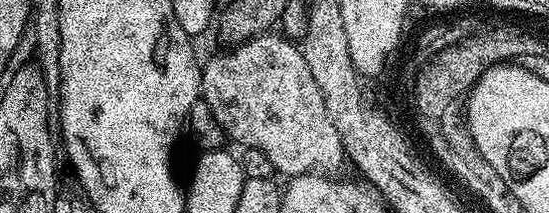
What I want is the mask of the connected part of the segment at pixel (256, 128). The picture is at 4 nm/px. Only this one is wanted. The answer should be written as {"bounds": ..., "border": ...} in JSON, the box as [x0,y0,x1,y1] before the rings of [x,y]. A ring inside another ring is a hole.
{"bounds":[201,34,347,178],"border":[[[262,34],[260,36],[252,36],[249,40],[244,40],[241,44],[230,47],[229,52],[221,52],[218,56],[213,56],[209,61],[204,61],[201,70],[201,96],[207,102],[207,106],[211,106],[211,114],[215,114],[215,122],[219,122],[219,126],[225,131],[226,137],[230,141],[241,144],[242,149],[254,148],[262,154],[267,154],[274,173],[285,175],[285,178],[295,176],[304,176],[306,174],[337,174],[341,168],[341,163],[346,163],[347,157],[345,147],[339,138],[339,130],[335,130],[335,126],[331,122],[331,118],[327,114],[327,106],[323,106],[323,94],[319,94],[319,86],[315,82],[315,78],[311,75],[311,69],[308,68],[307,62],[303,58],[300,47],[294,41],[286,39],[281,34]]]}

